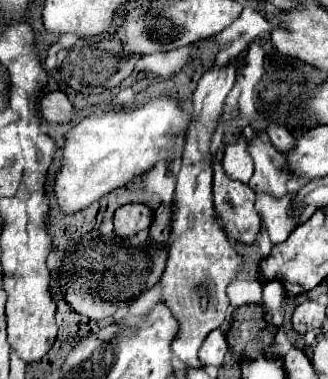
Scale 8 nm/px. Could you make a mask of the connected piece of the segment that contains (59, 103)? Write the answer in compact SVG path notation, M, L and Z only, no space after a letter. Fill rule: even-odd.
M48 91L40 99L40 115L52 123L70 123L74 115L72 101L62 91Z

